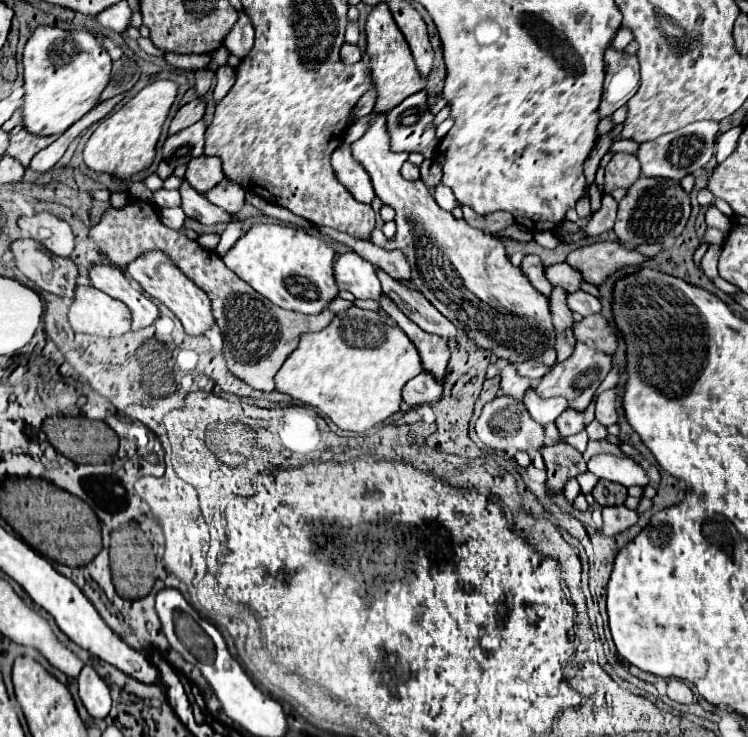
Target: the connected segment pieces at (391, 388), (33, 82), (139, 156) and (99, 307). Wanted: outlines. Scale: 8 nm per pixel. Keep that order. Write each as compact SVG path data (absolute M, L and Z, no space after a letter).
M352 306L350 310L338 314L328 328L304 334L300 338L296 352L292 352L292 356L276 374L276 390L288 394L294 400L300 400L306 406L322 410L340 430L366 432L398 412L404 384L418 376L422 370L424 368L416 346L398 326L386 326L378 312Z
M38 26L24 46L24 126L36 136L66 132L74 122L100 104L100 94L110 82L110 56L88 30L60 30Z
M156 80L138 92L118 112L104 118L84 148L84 164L102 174L116 176L128 182L134 174L150 168L156 158L156 144L162 132L162 124L168 118L172 102L176 98L178 84L172 80Z
M78 286L68 320L76 332L98 336L122 336L130 330L130 310L120 300L92 288Z

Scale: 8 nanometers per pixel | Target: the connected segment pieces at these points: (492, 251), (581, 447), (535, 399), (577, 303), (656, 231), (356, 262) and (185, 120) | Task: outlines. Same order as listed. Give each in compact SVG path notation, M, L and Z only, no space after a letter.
M372 114L372 124L368 128L368 132L352 144L352 156L356 156L356 160L360 160L360 164L366 168L366 172L372 178L372 186L376 196L392 206L396 210L396 226L398 232L394 236L392 242L384 244L386 250L404 250L404 254L408 256L408 262L412 266L412 284L416 288L420 288L420 292L424 292L424 296L428 296L428 300L462 332L468 334L468 338L472 338L480 348L486 348L490 352L494 352L498 358L504 358L508 362L526 362L532 358L542 356L548 348L554 348L556 344L556 330L552 324L552 316L550 316L550 300L548 296L540 294L530 280L526 278L526 274L516 268L504 250L504 244L500 238L494 238L492 234L486 234L478 228L468 226L464 220L456 220L450 212L442 210L434 196L430 194L428 186L424 182L410 182L404 180L400 174L402 164L408 160L409 153L393 152L390 150L390 136L384 124L384 116L376 116Z
M582 430L582 432L566 438L564 442L570 444L570 446L574 446L578 452L584 452L586 450L586 444L588 444L588 434L586 434L586 430Z
M528 388L526 390L522 402L526 404L530 416L538 424L542 424L542 426L554 422L564 410L568 410L568 400L566 398L562 398L562 396L556 396L556 398L540 398L534 388Z
M574 292L568 294L568 306L572 312L578 312L582 316L590 316L590 314L598 314L602 310L602 304L596 296L588 294L588 292Z
M640 176L620 200L614 232L622 244L664 244L672 246L690 218L690 198L676 180Z
M356 252L342 254L336 260L334 272L340 288L352 292L356 298L378 300L378 296L382 294L374 266L368 260L360 258Z
M196 98L196 100L184 104L184 106L176 112L176 116L172 118L168 132L170 132L170 134L176 134L176 132L180 132L180 130L192 126L194 122L198 122L198 120L204 116L204 108L206 108L206 102L204 102L202 98Z

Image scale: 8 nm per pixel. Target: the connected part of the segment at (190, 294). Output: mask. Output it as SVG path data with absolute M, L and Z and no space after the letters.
M150 250L144 256L132 260L128 264L128 272L144 288L144 292L148 292L152 298L160 300L162 304L166 304L180 318L180 322L188 334L192 334L192 336L204 334L210 326L214 326L214 318L210 312L210 298L190 278L186 278L182 274L182 270L162 250Z

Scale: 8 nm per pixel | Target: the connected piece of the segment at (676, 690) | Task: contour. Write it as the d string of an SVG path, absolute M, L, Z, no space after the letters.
M672 678L672 680L668 680L668 698L674 702L680 702L680 704L692 704L694 694L682 680Z

